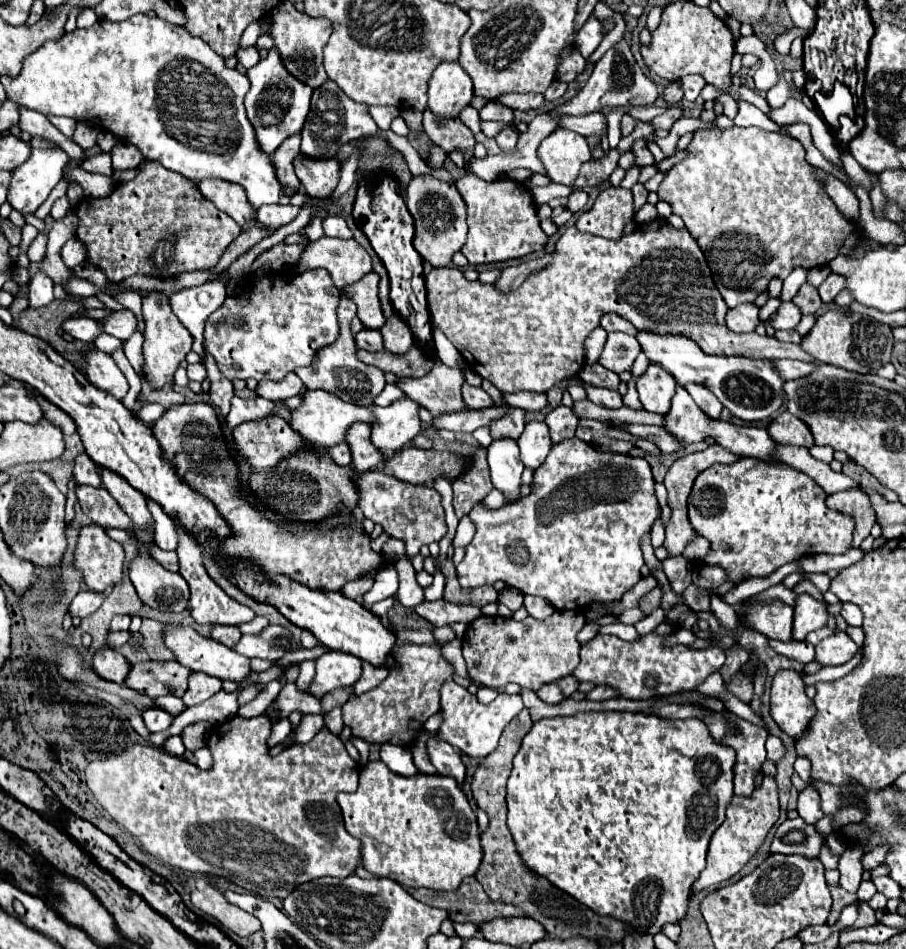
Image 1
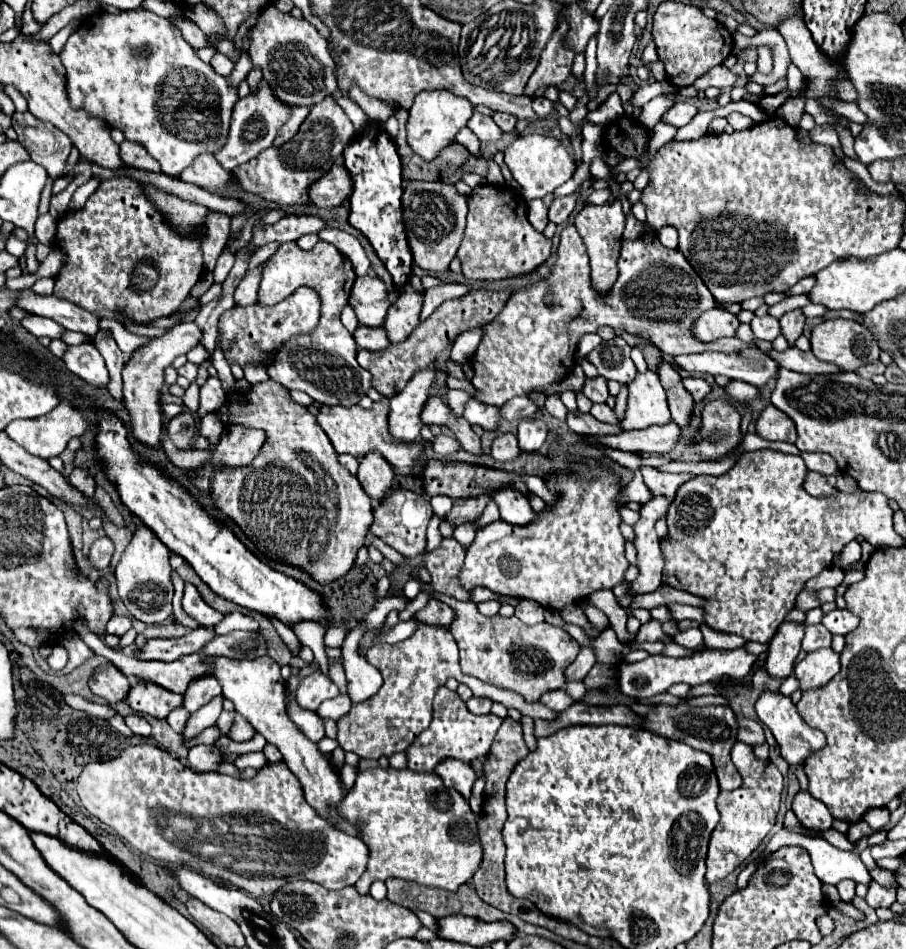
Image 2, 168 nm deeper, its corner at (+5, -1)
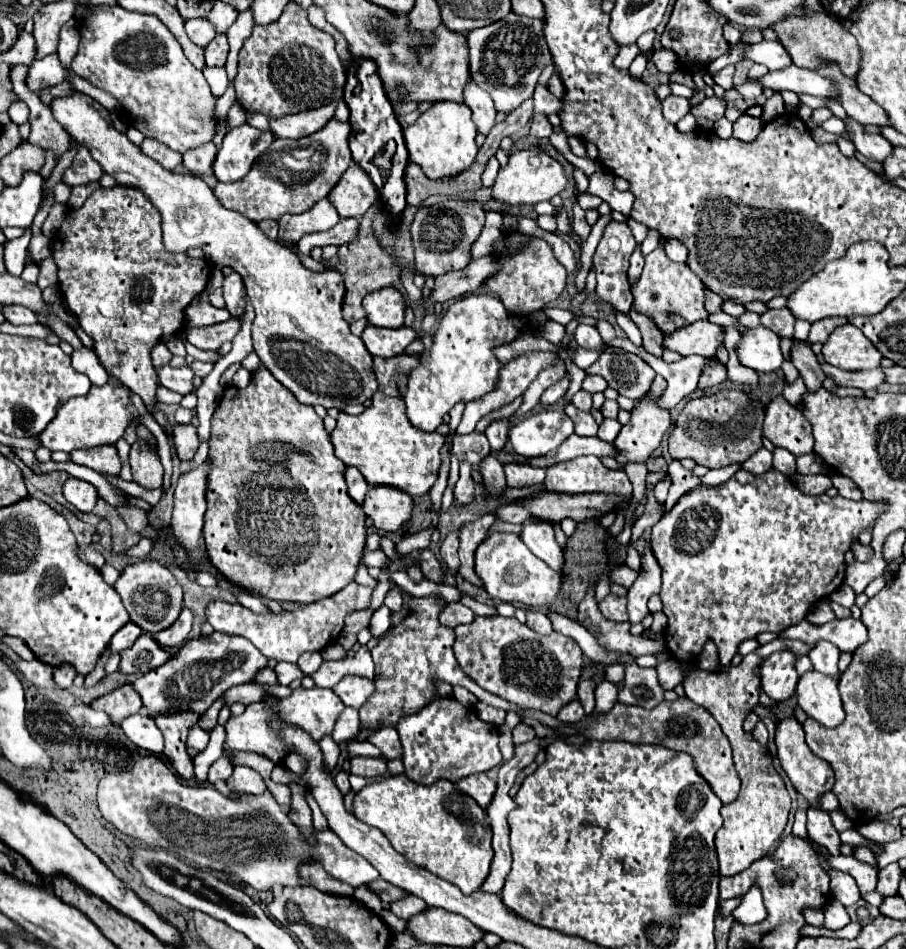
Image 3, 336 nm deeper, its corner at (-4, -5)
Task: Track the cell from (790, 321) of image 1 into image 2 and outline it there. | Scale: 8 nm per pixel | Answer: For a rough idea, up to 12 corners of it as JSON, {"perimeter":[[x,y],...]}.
{"perimeter":[[754,316],[752,332],[756,340],[772,342],[780,336],[778,320]]}

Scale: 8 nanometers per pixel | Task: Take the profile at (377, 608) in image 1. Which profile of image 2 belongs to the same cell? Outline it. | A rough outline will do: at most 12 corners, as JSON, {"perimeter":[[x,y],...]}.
{"perimeter":[[361,625],[342,646],[342,666],[352,702],[364,702],[382,686],[382,676],[356,650]]}

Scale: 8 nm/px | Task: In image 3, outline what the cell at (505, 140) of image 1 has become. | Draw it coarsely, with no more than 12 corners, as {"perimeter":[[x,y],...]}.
{"perimeter":[[473,80],[465,88],[465,104],[477,130],[487,136],[495,122],[495,106]]}

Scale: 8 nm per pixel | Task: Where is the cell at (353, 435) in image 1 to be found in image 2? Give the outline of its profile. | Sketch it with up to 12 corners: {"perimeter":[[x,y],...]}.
{"perimeter":[[380,454],[360,458],[356,478],[374,502],[392,488],[394,470]]}

